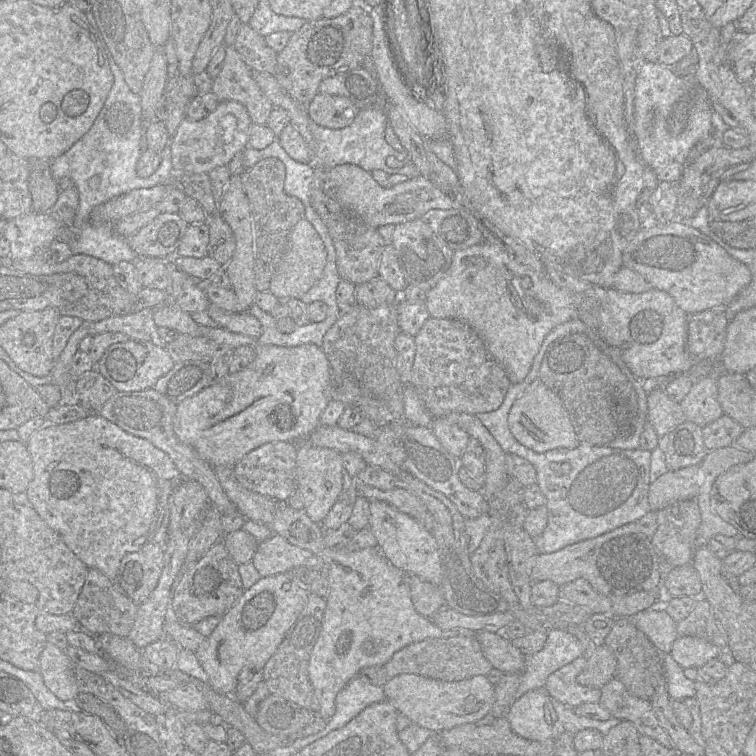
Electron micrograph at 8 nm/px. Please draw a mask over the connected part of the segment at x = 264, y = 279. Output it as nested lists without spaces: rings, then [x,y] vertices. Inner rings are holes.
[[[276,158],[260,160],[241,174],[241,182],[249,200],[256,230],[255,287],[257,292],[270,291],[272,277],[286,254],[289,236],[299,221],[305,218],[305,206],[284,189],[286,169]]]

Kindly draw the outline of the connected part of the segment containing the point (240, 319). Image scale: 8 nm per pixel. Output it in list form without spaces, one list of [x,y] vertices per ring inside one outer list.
[[[211,304],[207,313],[218,326],[231,332],[247,335],[255,339],[259,339],[263,334],[260,321],[249,312],[230,313]]]

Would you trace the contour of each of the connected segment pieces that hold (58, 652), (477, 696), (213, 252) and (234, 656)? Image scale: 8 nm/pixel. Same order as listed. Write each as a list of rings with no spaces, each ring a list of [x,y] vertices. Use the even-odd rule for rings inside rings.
[[[47,643],[40,655],[39,669],[46,687],[61,701],[75,702],[79,691],[70,658],[58,647]]]
[[[400,674],[383,686],[386,700],[407,716],[413,724],[440,733],[477,722],[488,716],[494,703],[494,689],[486,676],[477,675],[461,681],[446,682],[417,674]]]
[[[220,213],[210,216],[208,221],[210,230],[210,257],[222,265],[227,265],[236,250],[236,239],[229,224]]]
[[[290,572],[261,577],[254,585],[245,590],[239,600],[222,616],[215,630],[206,637],[195,652],[202,668],[209,676],[210,686],[218,693],[233,695],[238,684],[238,675],[244,667],[261,671],[285,635],[296,622],[307,604],[309,587],[303,587]]]

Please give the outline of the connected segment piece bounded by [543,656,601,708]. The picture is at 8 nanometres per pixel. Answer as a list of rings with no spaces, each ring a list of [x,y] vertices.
[[[582,656],[561,667],[547,678],[543,689],[551,699],[570,708],[585,703],[599,703],[601,689],[582,686],[577,682],[577,676],[586,666],[587,660]]]

